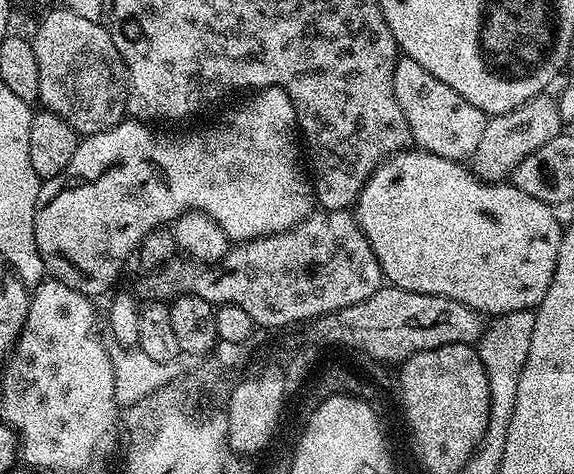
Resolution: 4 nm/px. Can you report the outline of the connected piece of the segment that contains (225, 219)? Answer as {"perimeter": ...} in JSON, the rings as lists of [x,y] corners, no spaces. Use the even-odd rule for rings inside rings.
{"perimeter":[[[261,88],[254,93],[252,100],[247,100],[231,117],[227,124],[215,124],[212,128],[199,128],[196,132],[154,132],[154,127],[146,123],[124,119],[122,124],[116,128],[110,128],[104,132],[99,132],[96,136],[84,136],[79,141],[77,150],[73,154],[73,162],[65,166],[61,174],[57,174],[50,182],[43,182],[39,185],[40,197],[55,196],[52,200],[44,199],[40,203],[35,214],[35,237],[37,238],[37,250],[43,259],[44,269],[54,279],[65,282],[65,286],[73,286],[81,294],[92,298],[98,298],[102,292],[110,293],[116,287],[115,279],[123,272],[123,267],[127,264],[127,259],[136,255],[139,243],[141,243],[154,228],[162,228],[168,222],[174,222],[183,215],[184,212],[203,212],[209,218],[213,218],[225,230],[225,234],[233,242],[245,240],[256,240],[262,236],[272,236],[278,232],[289,230],[297,226],[304,218],[316,211],[317,201],[313,191],[313,185],[305,175],[305,168],[299,165],[301,160],[301,140],[297,135],[297,125],[295,123],[295,111],[293,102],[289,94],[280,88]]]}

